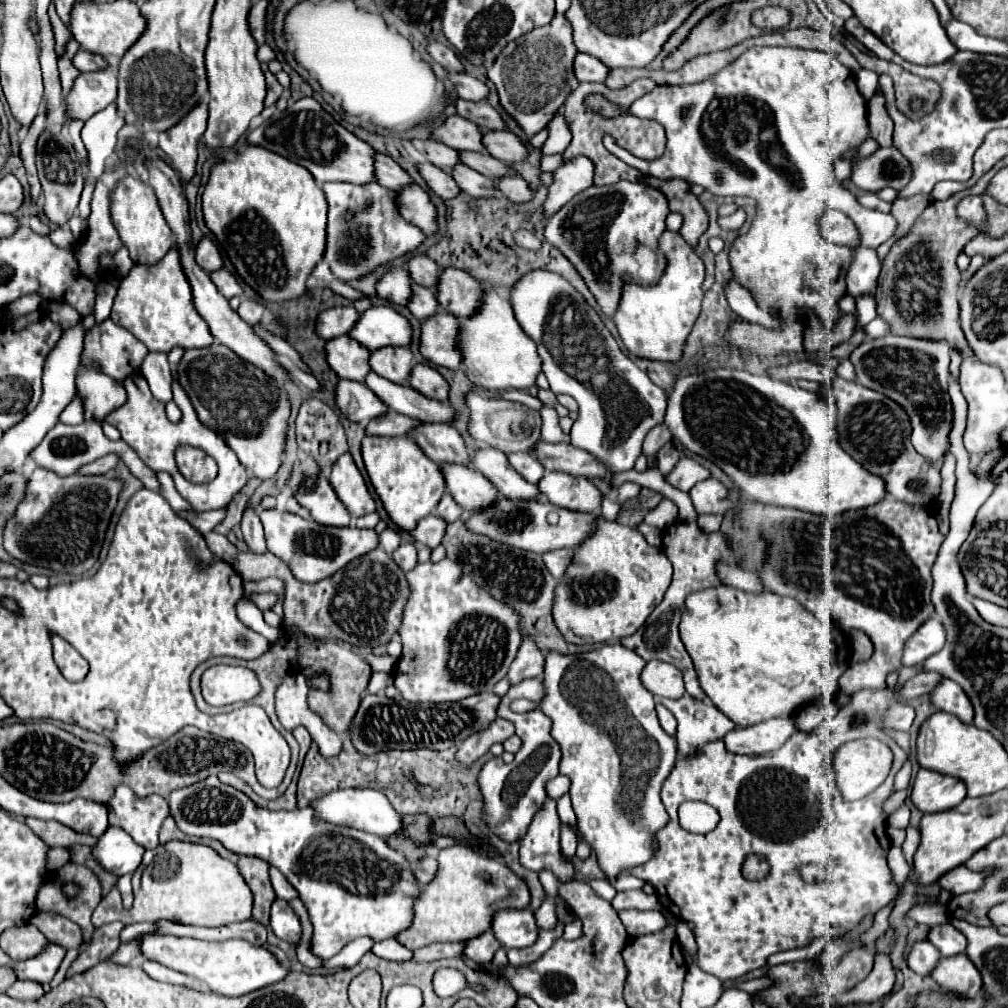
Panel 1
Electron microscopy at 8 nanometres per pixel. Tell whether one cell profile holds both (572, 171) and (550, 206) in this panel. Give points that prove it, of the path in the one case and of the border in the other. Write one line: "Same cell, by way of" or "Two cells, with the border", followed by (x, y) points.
Same cell, by way of (564, 189)

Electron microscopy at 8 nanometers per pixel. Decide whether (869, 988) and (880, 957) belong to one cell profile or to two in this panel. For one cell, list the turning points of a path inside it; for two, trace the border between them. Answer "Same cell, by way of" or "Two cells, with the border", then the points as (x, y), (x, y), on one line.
Same cell, by way of (876, 972)

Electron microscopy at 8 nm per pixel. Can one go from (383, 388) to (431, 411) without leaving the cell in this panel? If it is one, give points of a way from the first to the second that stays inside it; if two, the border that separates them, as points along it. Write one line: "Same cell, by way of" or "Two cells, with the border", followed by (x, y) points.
Same cell, by way of (418, 412)

